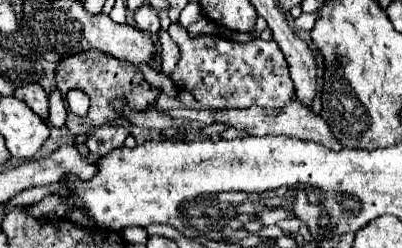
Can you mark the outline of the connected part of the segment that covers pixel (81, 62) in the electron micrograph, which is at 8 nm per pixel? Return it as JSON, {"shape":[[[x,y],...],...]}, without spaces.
{"shape":[[[87,50],[87,52],[81,52],[77,56],[69,56],[63,62],[59,62],[55,82],[57,82],[57,88],[59,88],[61,96],[63,96],[63,100],[65,100],[67,92],[73,90],[73,88],[83,90],[91,98],[91,106],[89,106],[87,116],[81,118],[81,116],[73,114],[71,110],[67,110],[67,124],[65,126],[73,136],[89,134],[91,130],[95,130],[95,128],[99,128],[99,126],[103,126],[107,122],[117,120],[119,116],[109,108],[109,102],[115,100],[117,96],[123,96],[127,100],[127,104],[137,108],[137,110],[145,110],[147,106],[151,106],[161,96],[161,90],[153,88],[133,64],[111,58],[109,54],[103,54],[99,50]]]}

